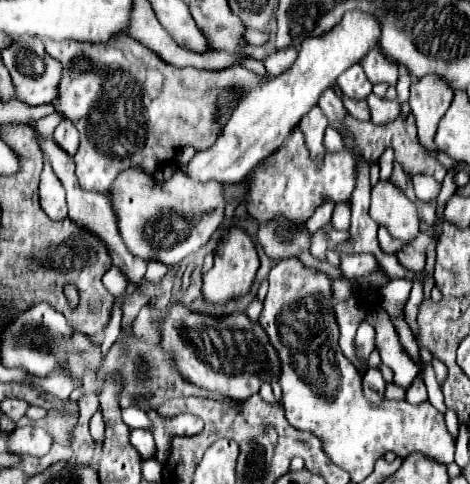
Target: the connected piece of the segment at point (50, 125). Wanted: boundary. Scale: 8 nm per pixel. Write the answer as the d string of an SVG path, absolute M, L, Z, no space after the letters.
M54 112L38 121L36 121L36 126L33 129L34 135L37 140L44 138L44 136L51 136L56 128L56 126L63 120L63 116Z

